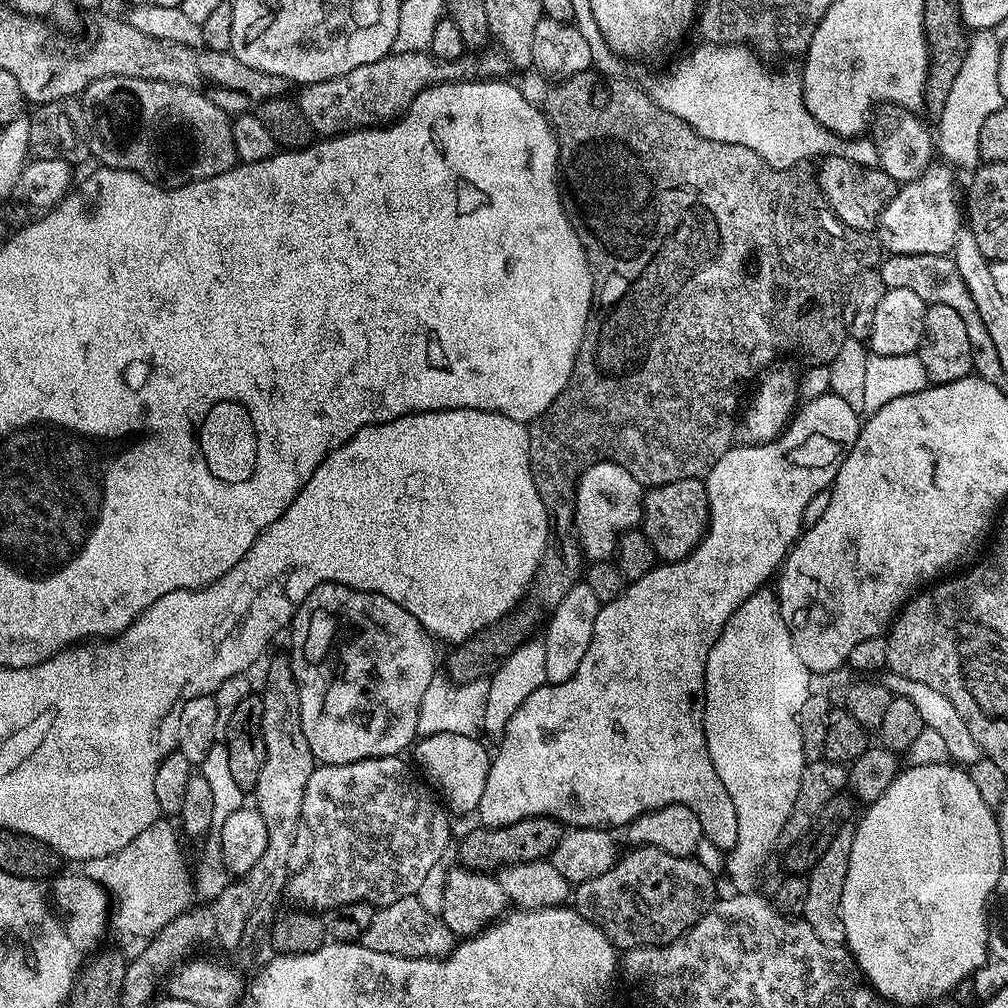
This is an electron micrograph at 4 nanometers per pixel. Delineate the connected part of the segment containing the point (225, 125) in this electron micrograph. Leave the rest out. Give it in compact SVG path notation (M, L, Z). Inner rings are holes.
M104 76L100 80L91 80L82 93L84 117L88 119L90 139L88 150L93 157L100 159L101 165L138 172L147 180L156 180L164 186L179 186L188 180L205 180L214 178L226 170L235 168L238 163L234 138L232 137L232 120L229 113L223 112L210 98L198 90L178 86L170 82L126 78L125 76ZM184 136L192 143L192 157L188 160L188 174L180 167L184 160Z

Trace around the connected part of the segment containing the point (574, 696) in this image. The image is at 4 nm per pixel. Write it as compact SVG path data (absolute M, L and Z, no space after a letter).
M832 391L821 392L805 399L795 409L794 415L788 421L783 432L775 440L763 442L744 442L733 446L714 462L704 480L704 489L708 495L708 531L700 540L700 545L684 560L657 563L642 578L631 581L618 598L601 603L598 618L594 618L594 634L590 638L590 646L586 649L586 658L578 665L578 670L572 680L561 684L543 684L518 710L514 710L514 718L510 718L510 726L506 726L503 736L499 737L500 749L492 756L492 765L486 774L486 790L482 790L482 802L478 809L479 823L485 828L501 828L510 826L522 818L531 816L552 816L561 825L572 828L603 828L605 830L623 829L636 816L643 812L653 812L662 806L681 804L694 810L695 816L704 831L704 840L712 843L716 848L731 850L738 838L738 814L734 811L734 802L722 786L722 778L718 778L718 770L714 770L714 762L710 762L710 750L706 746L704 733L704 667L706 658L718 642L718 634L726 626L728 619L756 592L765 587L764 584L777 575L778 569L784 562L793 544L802 535L803 511L814 494L824 489L831 489L832 480L838 474L844 456L852 449L862 427L861 417L843 398L838 398Z

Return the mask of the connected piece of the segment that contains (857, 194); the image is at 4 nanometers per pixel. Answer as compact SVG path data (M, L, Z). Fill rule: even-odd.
M826 156L819 164L820 169L817 167L814 175L830 210L834 210L836 217L846 226L859 232L872 232L880 223L882 210L898 191L896 181L891 180L879 166L862 166L858 162L850 162L850 158L845 156Z

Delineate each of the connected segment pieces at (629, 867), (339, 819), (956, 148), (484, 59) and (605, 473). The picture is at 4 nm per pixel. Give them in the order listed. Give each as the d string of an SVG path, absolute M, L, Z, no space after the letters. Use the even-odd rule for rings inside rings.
M633 847L606 874L574 888L574 907L610 938L618 950L649 948L674 942L711 910L718 899L712 872L691 856L666 854L657 848Z
M379 756L376 760L359 760L349 764L320 764L312 771L310 782L306 782L306 798L302 798L302 824L308 827L310 834L313 835L313 853L310 854L309 864L304 869L289 875L286 896L287 899L290 898L296 903L293 905L323 914L329 908L346 906L350 902L364 900L367 904L383 906L398 902L407 896L415 896L416 891L422 886L422 881L426 879L426 874L430 874L430 870L434 870L434 866L445 859L444 851L448 848L448 839L452 836L452 828L448 825L449 813L446 811L445 805L433 795L429 785L413 771L410 764L409 768L404 758L400 756Z
M976 39L969 43L966 62L962 62L962 70L958 70L958 78L950 90L950 98L946 98L946 106L938 117L938 124L940 124L938 152L939 155L941 152L945 156L941 156L945 161L953 165L961 164L962 167L971 169L978 160L977 137L960 136L960 132L966 131L967 128L975 129L978 122L983 122L990 114L1005 107L1006 101L999 92L998 86L997 53L996 44L987 44L984 40Z
M496 46L462 55L457 60L439 60L428 50L408 53L391 51L377 60L368 60L366 66L354 66L354 70L341 76L305 83L298 95L298 103L313 133L331 138L355 132L357 128L383 126L399 120L420 90L430 88L437 82L451 82L457 78L504 78L507 72L510 72L510 61Z
M609 460L598 462L581 474L576 482L574 493L574 536L580 545L581 553L589 561L608 562L615 557L620 535L635 529L641 523L644 515L645 491L645 485L636 480L634 474L630 474L630 470L626 470Z

